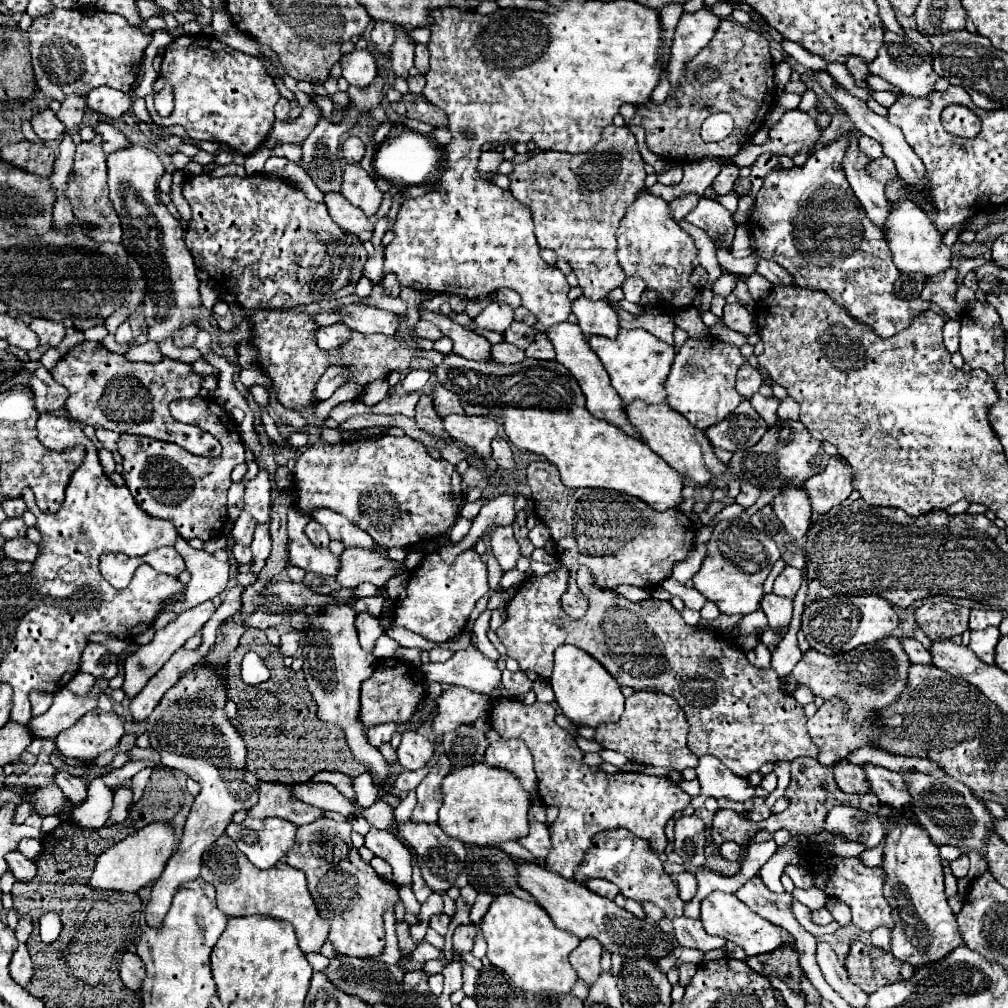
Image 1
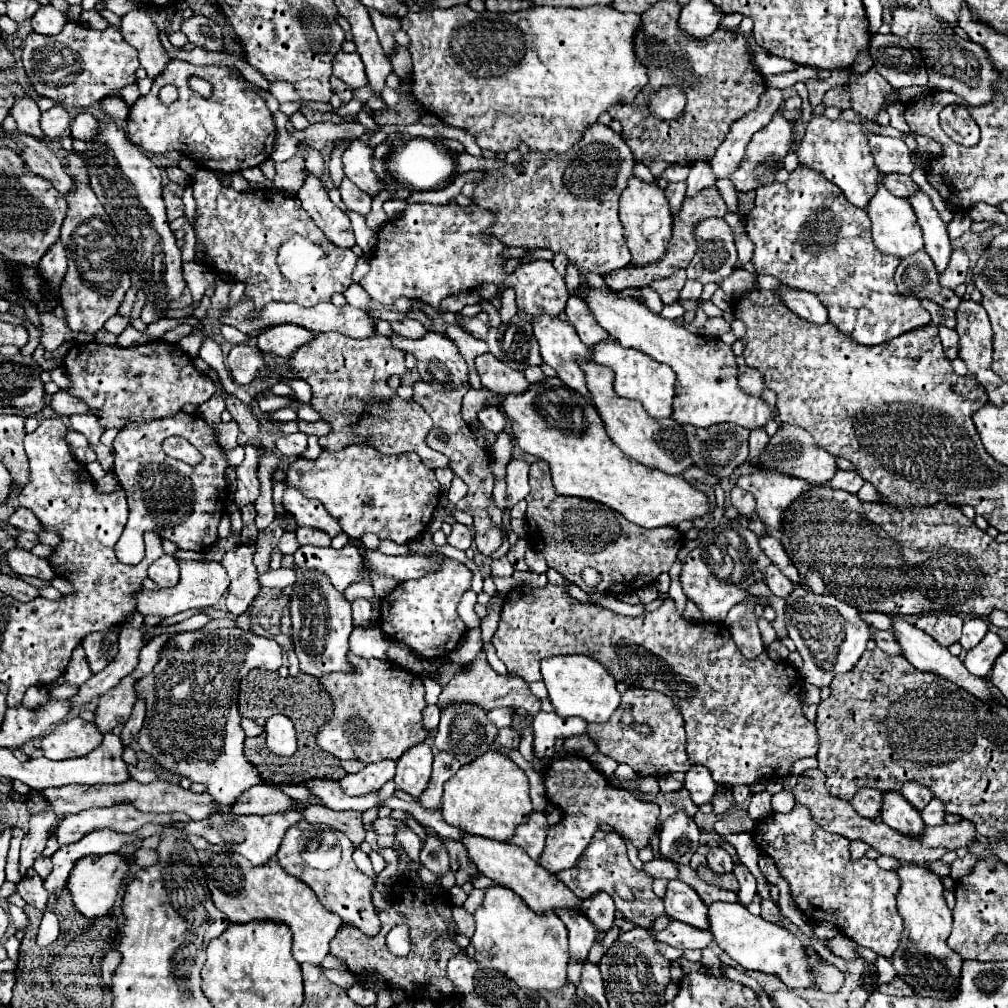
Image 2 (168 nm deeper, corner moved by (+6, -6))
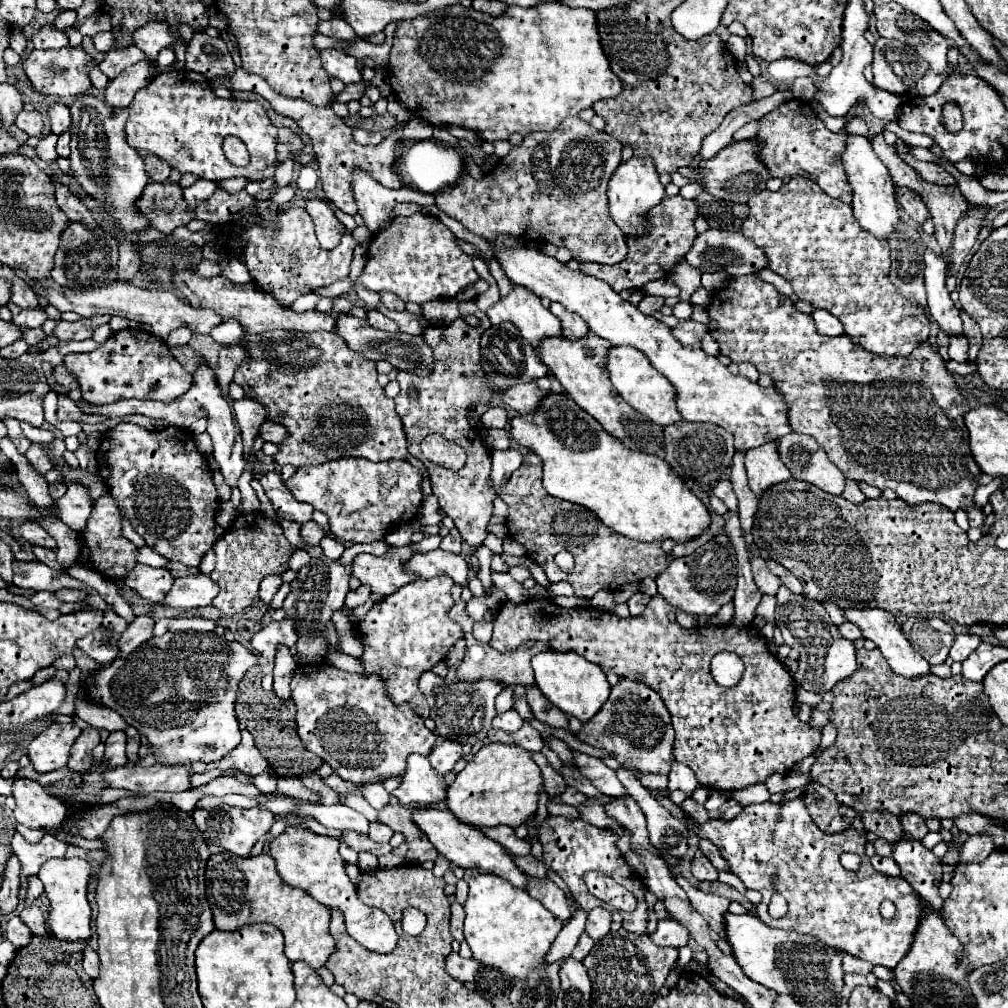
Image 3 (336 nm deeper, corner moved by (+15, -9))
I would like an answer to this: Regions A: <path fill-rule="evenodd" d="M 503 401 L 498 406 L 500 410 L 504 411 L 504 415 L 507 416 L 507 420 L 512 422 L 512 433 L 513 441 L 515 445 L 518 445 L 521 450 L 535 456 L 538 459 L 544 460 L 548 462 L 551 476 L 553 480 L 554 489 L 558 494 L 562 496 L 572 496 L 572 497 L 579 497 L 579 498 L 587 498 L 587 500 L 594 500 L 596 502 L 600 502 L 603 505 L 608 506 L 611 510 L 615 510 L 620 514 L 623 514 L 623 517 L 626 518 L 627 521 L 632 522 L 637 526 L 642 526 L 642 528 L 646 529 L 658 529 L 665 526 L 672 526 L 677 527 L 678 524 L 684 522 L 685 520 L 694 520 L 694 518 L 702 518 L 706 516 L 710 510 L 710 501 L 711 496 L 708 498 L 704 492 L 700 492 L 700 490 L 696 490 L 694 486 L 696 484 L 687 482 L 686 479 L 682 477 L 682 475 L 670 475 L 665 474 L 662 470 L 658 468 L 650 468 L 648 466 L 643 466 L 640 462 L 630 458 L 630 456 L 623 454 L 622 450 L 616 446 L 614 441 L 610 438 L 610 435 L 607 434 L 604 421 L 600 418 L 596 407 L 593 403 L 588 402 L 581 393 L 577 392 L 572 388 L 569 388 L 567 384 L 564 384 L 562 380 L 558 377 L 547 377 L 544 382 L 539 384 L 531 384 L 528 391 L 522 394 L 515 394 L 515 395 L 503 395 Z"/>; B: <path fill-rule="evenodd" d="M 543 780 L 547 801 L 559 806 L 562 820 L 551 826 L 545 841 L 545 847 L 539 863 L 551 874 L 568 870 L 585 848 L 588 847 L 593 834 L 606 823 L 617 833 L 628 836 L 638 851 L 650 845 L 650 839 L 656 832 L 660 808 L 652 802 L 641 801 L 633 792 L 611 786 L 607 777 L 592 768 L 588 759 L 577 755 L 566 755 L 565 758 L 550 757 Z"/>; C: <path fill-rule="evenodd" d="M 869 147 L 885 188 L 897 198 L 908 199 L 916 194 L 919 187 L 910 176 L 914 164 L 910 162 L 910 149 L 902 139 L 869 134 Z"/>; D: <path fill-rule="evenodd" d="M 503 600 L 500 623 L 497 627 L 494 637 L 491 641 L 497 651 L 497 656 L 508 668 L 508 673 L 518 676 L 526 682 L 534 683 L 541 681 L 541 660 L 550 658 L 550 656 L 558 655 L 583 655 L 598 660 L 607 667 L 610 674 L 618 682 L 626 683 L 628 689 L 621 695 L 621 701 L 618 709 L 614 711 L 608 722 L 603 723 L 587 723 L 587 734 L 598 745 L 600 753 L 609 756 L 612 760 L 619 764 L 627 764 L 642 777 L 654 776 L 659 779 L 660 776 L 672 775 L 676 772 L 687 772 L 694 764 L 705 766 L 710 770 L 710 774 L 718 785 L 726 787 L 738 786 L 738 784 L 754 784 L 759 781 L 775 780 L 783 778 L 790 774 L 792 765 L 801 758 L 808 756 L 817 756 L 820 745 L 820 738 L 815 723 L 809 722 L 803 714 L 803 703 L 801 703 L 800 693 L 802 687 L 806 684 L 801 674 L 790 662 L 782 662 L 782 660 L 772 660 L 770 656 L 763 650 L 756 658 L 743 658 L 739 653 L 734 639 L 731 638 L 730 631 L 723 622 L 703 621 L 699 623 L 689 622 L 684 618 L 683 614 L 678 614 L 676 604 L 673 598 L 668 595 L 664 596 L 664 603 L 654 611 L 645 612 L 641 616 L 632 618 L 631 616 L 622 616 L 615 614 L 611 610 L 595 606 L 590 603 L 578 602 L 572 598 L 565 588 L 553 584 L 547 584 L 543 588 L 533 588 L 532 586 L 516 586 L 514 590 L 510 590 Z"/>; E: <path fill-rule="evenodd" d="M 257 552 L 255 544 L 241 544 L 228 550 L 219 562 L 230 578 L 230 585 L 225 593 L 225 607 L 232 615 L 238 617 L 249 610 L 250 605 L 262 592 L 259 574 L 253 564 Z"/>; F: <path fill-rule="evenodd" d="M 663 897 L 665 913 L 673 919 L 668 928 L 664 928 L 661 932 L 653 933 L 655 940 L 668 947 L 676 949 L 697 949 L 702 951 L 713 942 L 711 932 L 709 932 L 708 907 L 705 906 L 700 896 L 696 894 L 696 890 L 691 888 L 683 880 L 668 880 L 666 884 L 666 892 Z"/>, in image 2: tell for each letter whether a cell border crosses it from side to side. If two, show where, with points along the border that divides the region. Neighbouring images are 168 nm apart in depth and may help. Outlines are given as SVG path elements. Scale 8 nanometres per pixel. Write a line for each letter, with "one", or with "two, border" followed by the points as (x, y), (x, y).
A: one
B: one
C: two, border (881, 175), (883, 173), (897, 172), (909, 176)
D: two, border (628, 687), (655, 689), (665, 693), (673, 701), (683, 719), (685, 754), (693, 764)
E: one
F: two, border (673, 920), (677, 919), (695, 928), (708, 930)

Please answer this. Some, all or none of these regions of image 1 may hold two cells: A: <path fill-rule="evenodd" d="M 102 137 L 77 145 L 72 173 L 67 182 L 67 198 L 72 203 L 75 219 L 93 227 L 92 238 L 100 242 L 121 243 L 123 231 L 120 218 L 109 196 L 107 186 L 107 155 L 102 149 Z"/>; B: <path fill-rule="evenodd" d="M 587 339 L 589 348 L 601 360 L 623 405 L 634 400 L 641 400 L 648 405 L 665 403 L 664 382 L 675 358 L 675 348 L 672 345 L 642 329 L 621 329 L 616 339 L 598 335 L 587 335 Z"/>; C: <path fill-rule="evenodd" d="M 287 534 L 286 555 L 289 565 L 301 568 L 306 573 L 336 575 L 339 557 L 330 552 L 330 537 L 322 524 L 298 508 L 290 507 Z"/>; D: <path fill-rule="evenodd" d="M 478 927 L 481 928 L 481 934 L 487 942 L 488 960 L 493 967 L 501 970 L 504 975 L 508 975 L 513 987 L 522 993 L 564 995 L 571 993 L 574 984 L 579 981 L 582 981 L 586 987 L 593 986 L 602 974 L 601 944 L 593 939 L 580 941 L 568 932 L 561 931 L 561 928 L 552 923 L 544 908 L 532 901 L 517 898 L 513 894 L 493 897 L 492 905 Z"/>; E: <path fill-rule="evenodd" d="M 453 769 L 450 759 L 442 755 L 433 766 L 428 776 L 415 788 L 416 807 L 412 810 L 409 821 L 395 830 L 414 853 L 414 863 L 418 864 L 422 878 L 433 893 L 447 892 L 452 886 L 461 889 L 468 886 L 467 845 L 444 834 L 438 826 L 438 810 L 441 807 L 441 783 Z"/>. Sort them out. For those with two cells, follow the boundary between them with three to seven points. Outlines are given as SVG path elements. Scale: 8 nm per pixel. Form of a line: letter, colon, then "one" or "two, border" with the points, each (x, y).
A: one
B: one
C: two, border (311, 519), (304, 526), (303, 533), (314, 545), (327, 547)
D: two, border (581, 941), (568, 957), (568, 962), (579, 980)
E: two, border (409, 821), (423, 823), (436, 823)

